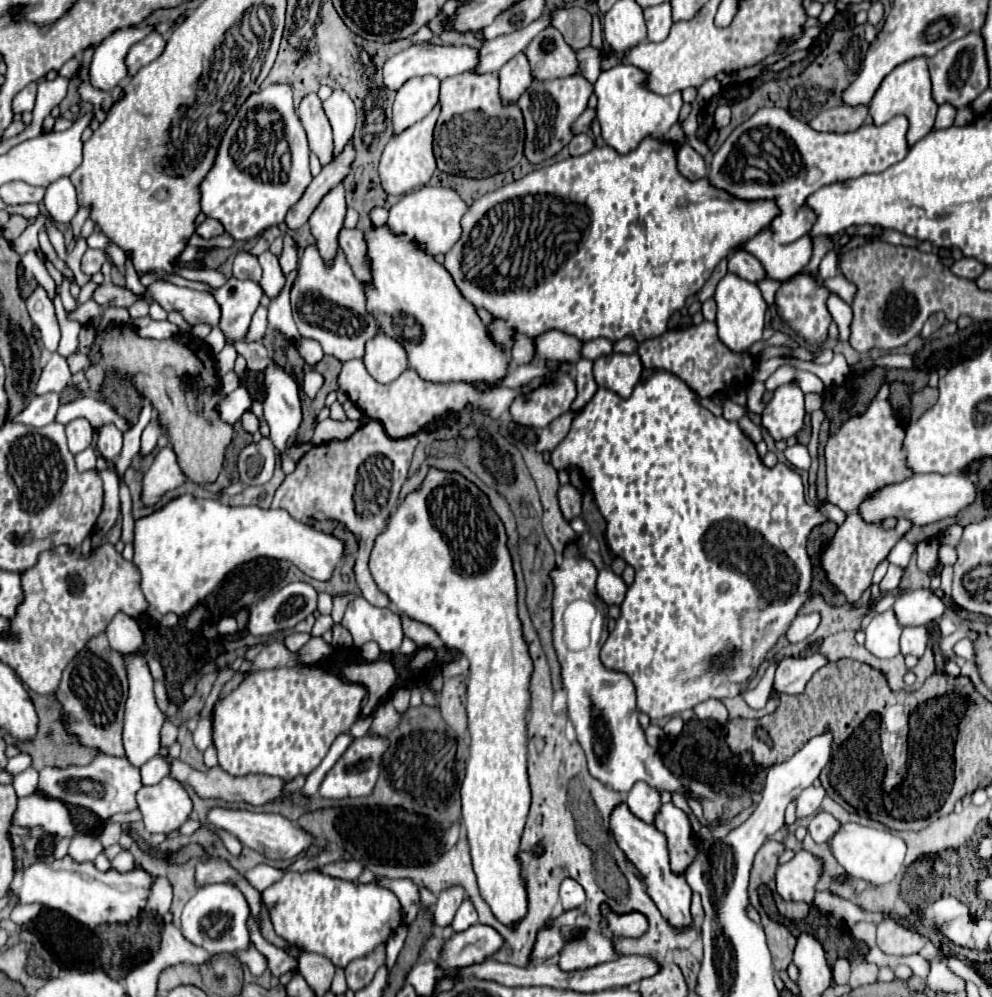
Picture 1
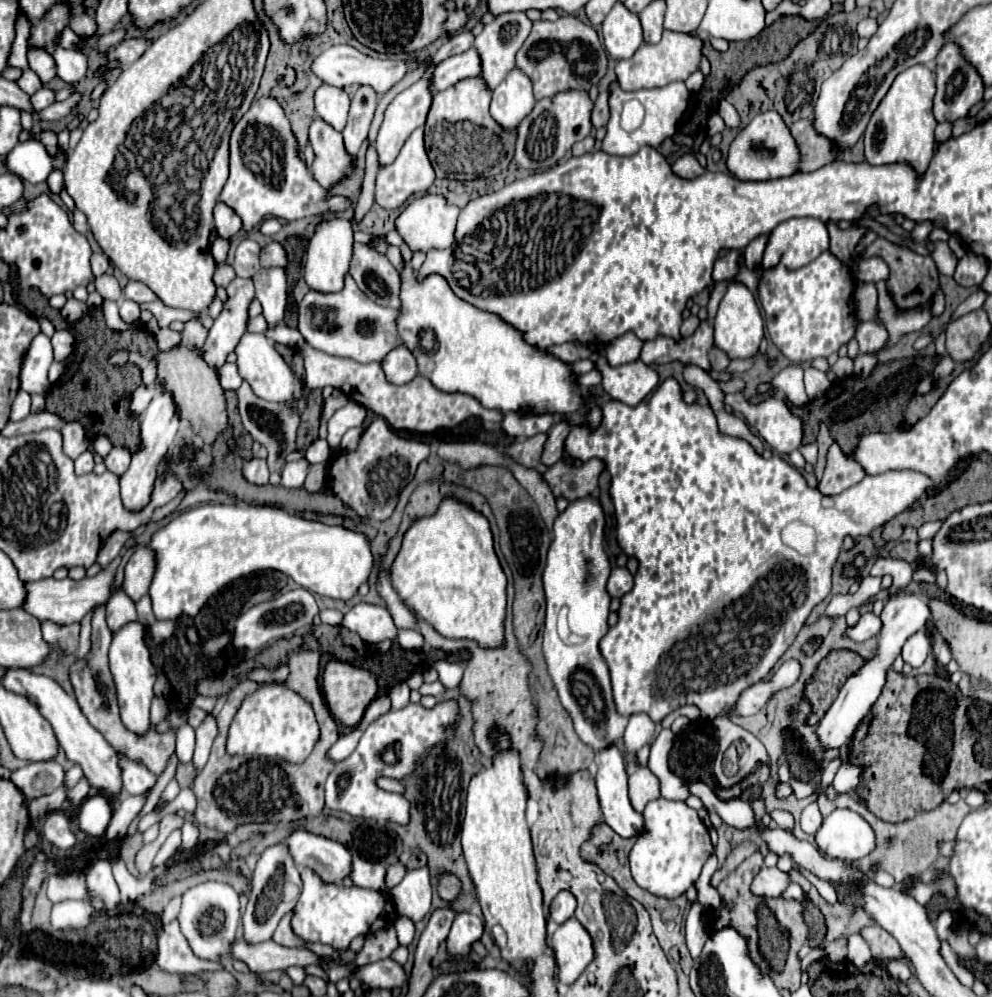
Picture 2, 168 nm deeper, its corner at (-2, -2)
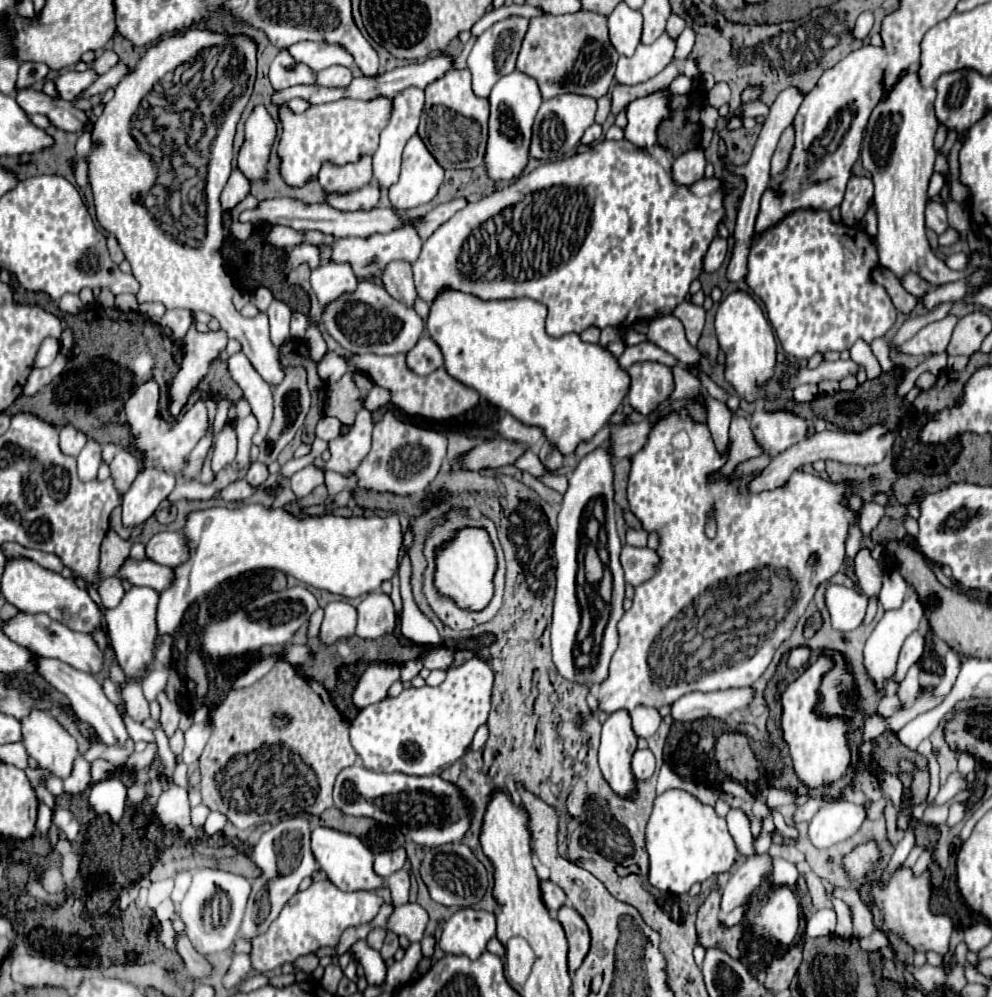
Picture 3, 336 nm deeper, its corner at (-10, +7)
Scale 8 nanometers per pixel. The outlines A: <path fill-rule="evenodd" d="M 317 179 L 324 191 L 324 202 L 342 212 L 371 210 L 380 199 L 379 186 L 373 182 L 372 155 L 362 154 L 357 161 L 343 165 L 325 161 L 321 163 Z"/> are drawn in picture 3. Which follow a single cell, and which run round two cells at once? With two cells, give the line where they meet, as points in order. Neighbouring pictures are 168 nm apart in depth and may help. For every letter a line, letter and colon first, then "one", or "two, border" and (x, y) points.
A: two, border (372, 182), (349, 191), (329, 191), (324, 193)

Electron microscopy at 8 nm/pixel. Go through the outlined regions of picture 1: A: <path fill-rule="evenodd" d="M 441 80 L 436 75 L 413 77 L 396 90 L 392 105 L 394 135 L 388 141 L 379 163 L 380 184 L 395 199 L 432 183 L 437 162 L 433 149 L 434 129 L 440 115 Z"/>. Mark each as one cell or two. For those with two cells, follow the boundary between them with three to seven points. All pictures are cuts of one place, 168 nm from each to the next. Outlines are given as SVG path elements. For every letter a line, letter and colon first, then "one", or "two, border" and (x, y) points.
A: two, border (438, 104), (426, 115), (394, 134)

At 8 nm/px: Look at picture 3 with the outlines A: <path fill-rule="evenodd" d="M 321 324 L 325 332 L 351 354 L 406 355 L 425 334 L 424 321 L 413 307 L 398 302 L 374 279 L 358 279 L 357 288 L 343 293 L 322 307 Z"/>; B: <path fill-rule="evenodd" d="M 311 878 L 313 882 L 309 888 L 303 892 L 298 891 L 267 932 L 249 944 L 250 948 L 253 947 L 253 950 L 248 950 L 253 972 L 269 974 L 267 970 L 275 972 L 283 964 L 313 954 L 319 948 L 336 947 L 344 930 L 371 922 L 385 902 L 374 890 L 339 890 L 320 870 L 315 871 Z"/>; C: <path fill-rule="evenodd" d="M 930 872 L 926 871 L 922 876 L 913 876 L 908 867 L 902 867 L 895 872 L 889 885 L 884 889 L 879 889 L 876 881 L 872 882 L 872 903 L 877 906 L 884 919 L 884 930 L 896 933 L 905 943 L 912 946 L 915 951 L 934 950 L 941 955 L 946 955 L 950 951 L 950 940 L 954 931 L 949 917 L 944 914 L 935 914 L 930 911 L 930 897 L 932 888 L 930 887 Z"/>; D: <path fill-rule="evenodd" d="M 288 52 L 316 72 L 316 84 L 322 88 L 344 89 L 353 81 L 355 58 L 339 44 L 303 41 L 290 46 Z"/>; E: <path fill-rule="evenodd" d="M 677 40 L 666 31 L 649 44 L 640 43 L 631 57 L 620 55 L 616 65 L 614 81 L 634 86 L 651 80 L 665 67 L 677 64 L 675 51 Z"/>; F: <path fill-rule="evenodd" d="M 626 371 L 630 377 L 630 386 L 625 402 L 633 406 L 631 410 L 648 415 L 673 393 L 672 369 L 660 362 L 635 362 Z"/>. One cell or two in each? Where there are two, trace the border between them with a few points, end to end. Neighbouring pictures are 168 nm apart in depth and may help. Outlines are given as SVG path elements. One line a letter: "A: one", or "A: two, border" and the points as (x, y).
A: one
B: one
C: one
D: two, border (352, 70), (344, 65), (335, 64), (316, 73)
E: one
F: one

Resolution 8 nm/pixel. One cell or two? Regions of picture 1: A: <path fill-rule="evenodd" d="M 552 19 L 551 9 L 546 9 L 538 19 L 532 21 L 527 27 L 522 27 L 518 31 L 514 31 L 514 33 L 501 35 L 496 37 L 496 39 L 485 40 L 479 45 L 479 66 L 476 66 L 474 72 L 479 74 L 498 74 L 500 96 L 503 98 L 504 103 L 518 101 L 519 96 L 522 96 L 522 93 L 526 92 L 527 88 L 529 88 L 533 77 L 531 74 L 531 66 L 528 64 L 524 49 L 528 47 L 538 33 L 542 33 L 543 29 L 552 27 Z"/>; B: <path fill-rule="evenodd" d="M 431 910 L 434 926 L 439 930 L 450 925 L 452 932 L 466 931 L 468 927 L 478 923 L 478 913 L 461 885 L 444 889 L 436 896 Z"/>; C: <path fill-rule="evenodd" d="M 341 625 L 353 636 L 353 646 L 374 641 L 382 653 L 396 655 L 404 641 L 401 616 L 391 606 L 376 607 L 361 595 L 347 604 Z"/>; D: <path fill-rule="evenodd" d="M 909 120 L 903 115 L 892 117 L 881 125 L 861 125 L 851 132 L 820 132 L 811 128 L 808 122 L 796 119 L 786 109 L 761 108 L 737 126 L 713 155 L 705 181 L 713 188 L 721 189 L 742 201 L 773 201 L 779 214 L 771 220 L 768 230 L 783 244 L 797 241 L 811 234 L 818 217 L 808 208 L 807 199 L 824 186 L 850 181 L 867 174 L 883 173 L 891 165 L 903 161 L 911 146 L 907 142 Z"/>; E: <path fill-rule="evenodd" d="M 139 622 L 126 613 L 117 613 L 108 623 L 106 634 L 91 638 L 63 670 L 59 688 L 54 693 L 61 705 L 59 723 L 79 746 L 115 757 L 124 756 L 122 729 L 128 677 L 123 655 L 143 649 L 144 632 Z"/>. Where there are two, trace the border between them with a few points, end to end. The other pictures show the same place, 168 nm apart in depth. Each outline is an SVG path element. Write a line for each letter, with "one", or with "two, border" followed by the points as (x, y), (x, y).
A: two, border (523, 52), (513, 56), (498, 73)
B: two, border (466, 896), (454, 912), (452, 925)
C: one
D: one
E: two, border (106, 634), (108, 644), (123, 654)

